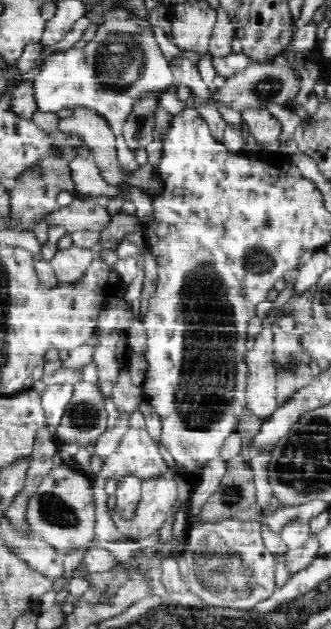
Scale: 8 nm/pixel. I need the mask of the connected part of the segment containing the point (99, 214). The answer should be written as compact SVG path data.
M85 198L83 201L73 201L65 207L57 207L44 221L48 224L63 224L69 228L69 232L81 228L102 233L113 216L108 203L103 205L102 202Z

